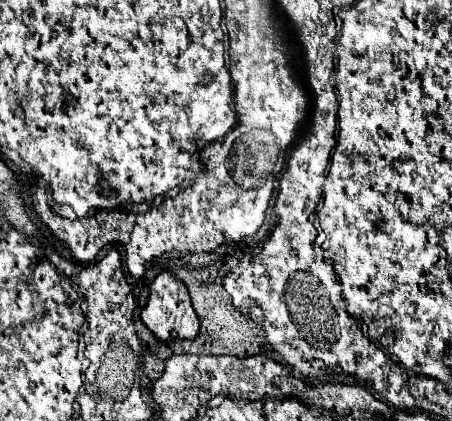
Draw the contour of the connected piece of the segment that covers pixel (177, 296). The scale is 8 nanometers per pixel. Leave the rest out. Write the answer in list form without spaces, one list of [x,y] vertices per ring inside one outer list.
[[[162,272],[150,284],[148,306],[144,306],[140,318],[158,340],[172,340],[172,338],[192,340],[192,338],[196,338],[198,328],[200,328],[200,322],[198,322],[198,316],[190,304],[190,296],[186,292],[186,286],[180,280],[176,280],[170,272]]]

